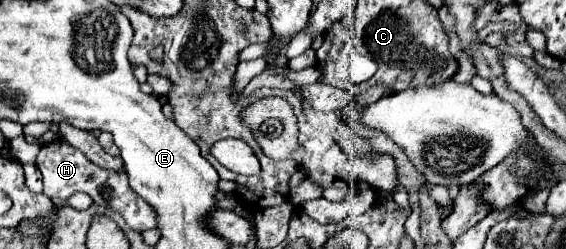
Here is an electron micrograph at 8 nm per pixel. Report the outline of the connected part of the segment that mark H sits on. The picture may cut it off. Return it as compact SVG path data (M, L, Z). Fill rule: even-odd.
M57 139L55 143L49 143L49 145L41 147L41 151L37 155L37 167L43 175L43 193L47 197L65 201L73 193L83 191L97 205L103 205L103 207L109 207L109 209L117 211L133 231L145 231L145 229L155 227L153 209L129 187L125 171L109 171L109 169L103 169L103 167L95 165L81 151L71 147L65 139Z

